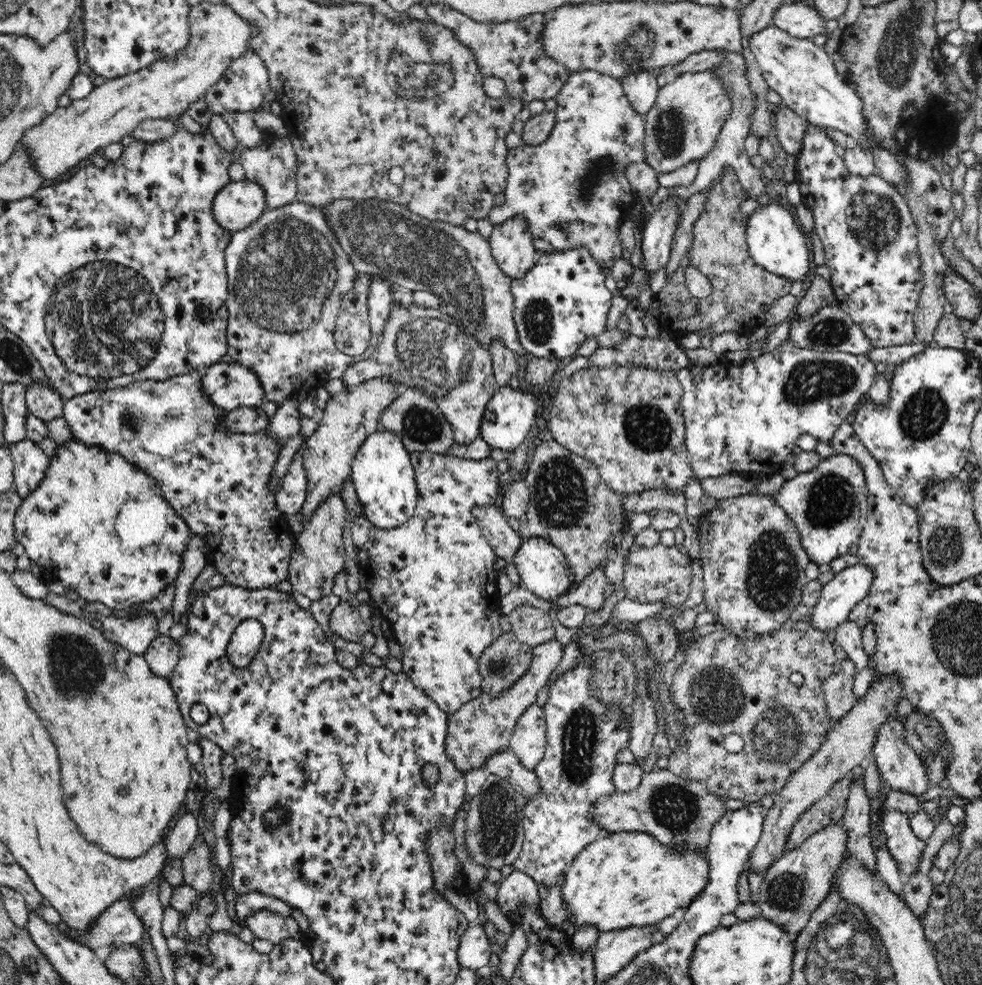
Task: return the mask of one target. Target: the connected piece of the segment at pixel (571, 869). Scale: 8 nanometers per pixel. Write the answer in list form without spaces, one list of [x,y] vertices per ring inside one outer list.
[[[610,833],[606,837],[591,842],[586,848],[583,848],[576,858],[567,866],[563,878],[562,901],[566,905],[566,921],[573,925],[575,932],[586,925],[594,926],[599,933],[608,931],[622,930],[630,927],[654,926],[656,923],[668,918],[668,916],[678,915],[684,906],[687,906],[702,893],[709,882],[709,857],[704,853],[696,853],[692,849],[670,848],[662,845],[656,839],[644,833]]]

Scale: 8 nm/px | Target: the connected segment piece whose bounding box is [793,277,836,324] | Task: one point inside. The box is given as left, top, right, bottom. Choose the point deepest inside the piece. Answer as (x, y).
(820, 294)

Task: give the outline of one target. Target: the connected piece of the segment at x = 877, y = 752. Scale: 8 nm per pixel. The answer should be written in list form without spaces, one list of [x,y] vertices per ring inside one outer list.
[[[898,719],[886,721],[878,731],[878,742],[874,745],[872,762],[878,766],[888,790],[900,791],[916,796],[924,794],[931,786],[923,761],[905,742],[904,725]]]

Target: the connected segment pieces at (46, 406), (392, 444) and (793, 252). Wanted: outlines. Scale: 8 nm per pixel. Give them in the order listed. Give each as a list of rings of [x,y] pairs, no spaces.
[[[34,383],[26,390],[27,409],[45,423],[63,416],[64,402],[50,385]]]
[[[378,430],[370,434],[355,454],[351,466],[352,482],[362,508],[362,515],[370,524],[390,530],[402,526],[414,514],[418,489],[410,453],[396,433]]]
[[[776,203],[762,206],[750,217],[746,238],[748,251],[754,263],[759,264],[768,273],[786,278],[793,284],[803,283],[808,273],[813,270],[814,265],[810,261],[809,244],[805,234],[798,228],[790,211]]]

